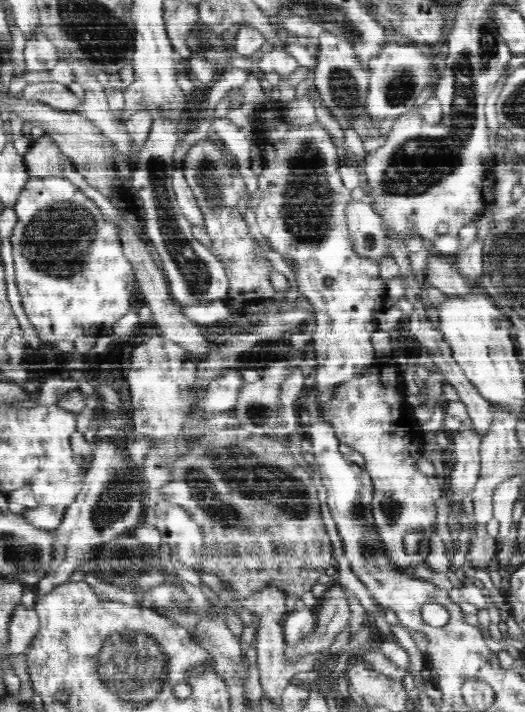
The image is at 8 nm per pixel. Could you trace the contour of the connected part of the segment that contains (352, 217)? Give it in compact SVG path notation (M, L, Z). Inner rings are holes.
M365 200L351 201L345 218L348 239L358 256L378 262L383 256L388 255L383 220L371 204Z

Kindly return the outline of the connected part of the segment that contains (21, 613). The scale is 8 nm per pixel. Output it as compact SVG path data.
M22 604L16 608L12 622L10 622L10 644L8 654L20 654L26 652L32 646L36 635L40 634L40 620L35 607L24 607Z

